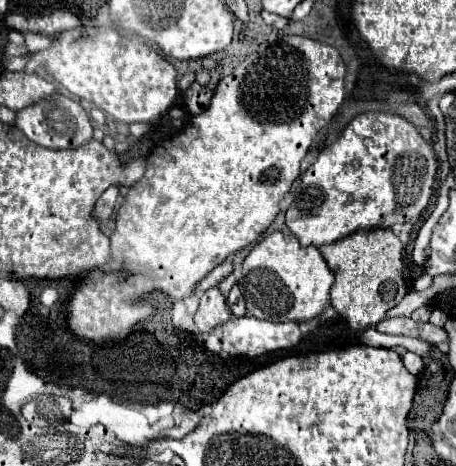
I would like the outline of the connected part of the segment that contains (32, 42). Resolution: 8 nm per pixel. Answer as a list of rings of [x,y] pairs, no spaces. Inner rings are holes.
[[[25,33],[25,45],[31,53],[39,53],[39,51],[51,47],[51,39],[43,37],[39,33]]]

